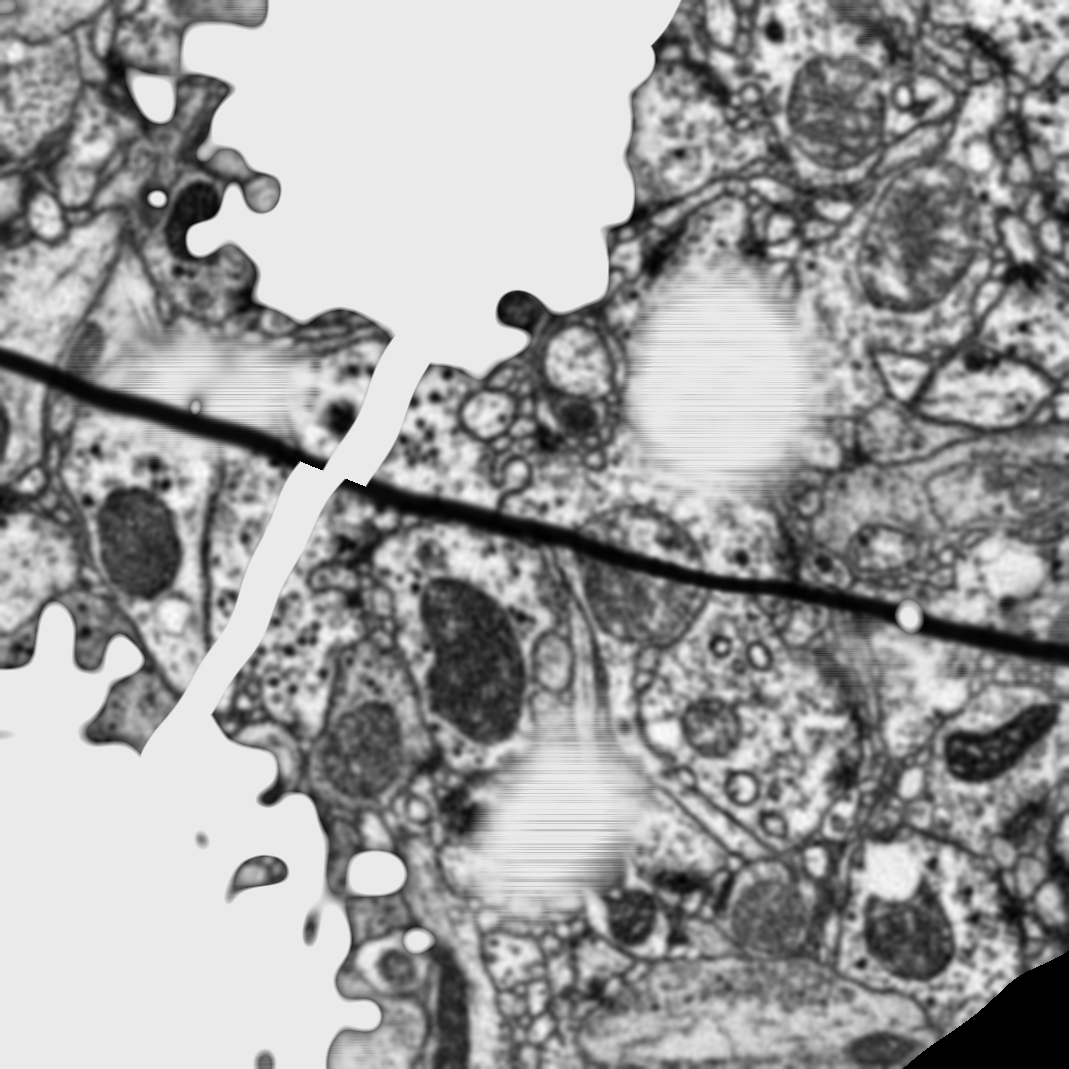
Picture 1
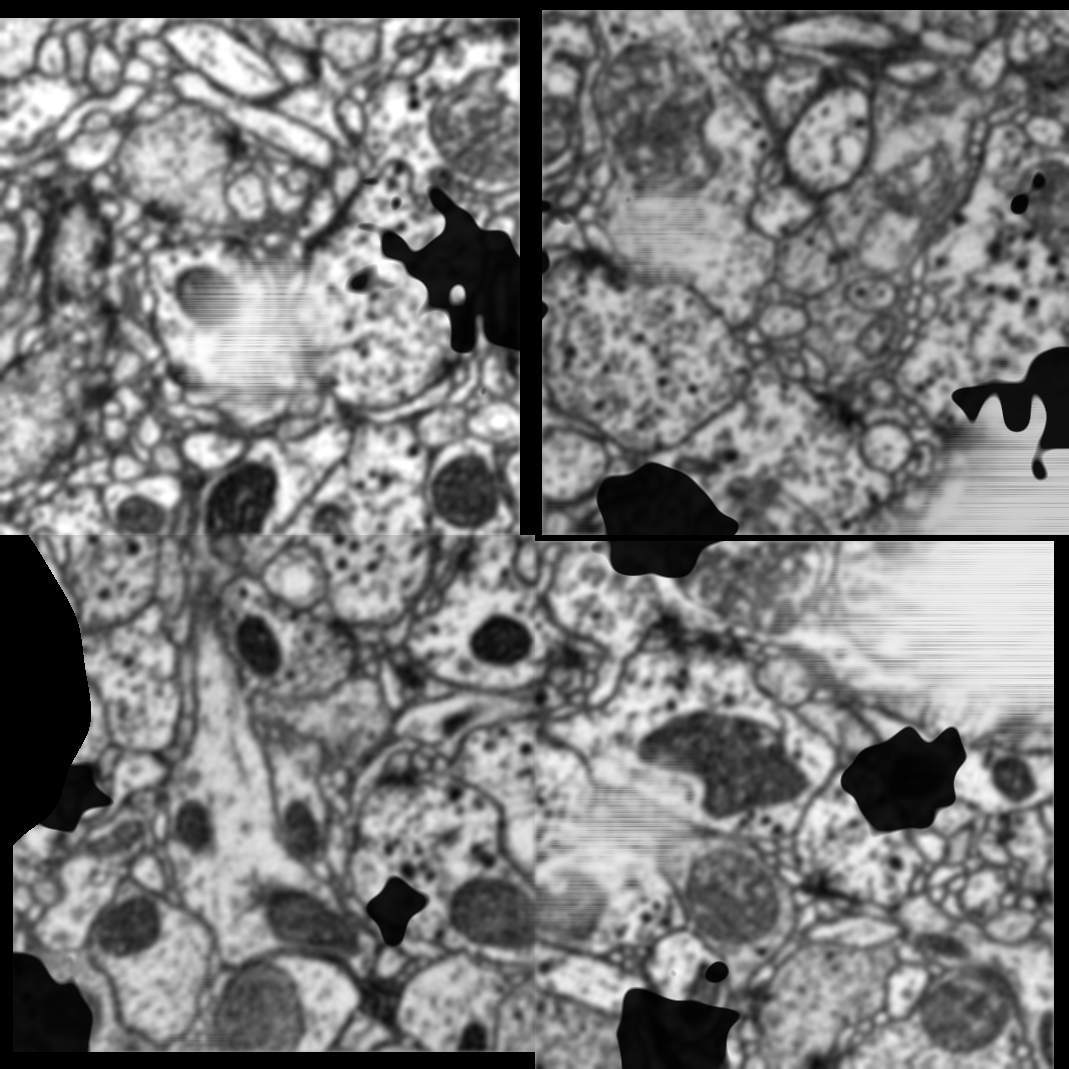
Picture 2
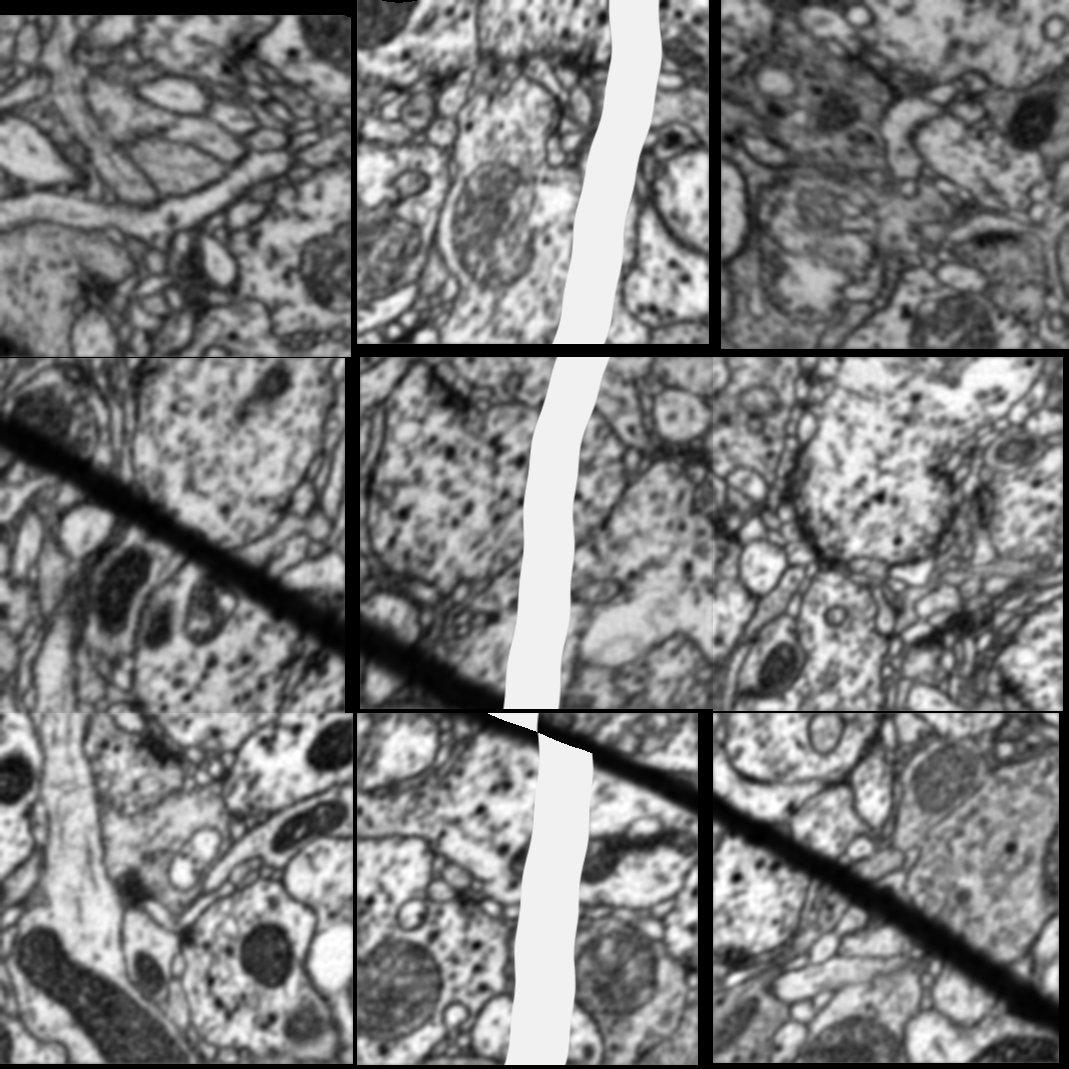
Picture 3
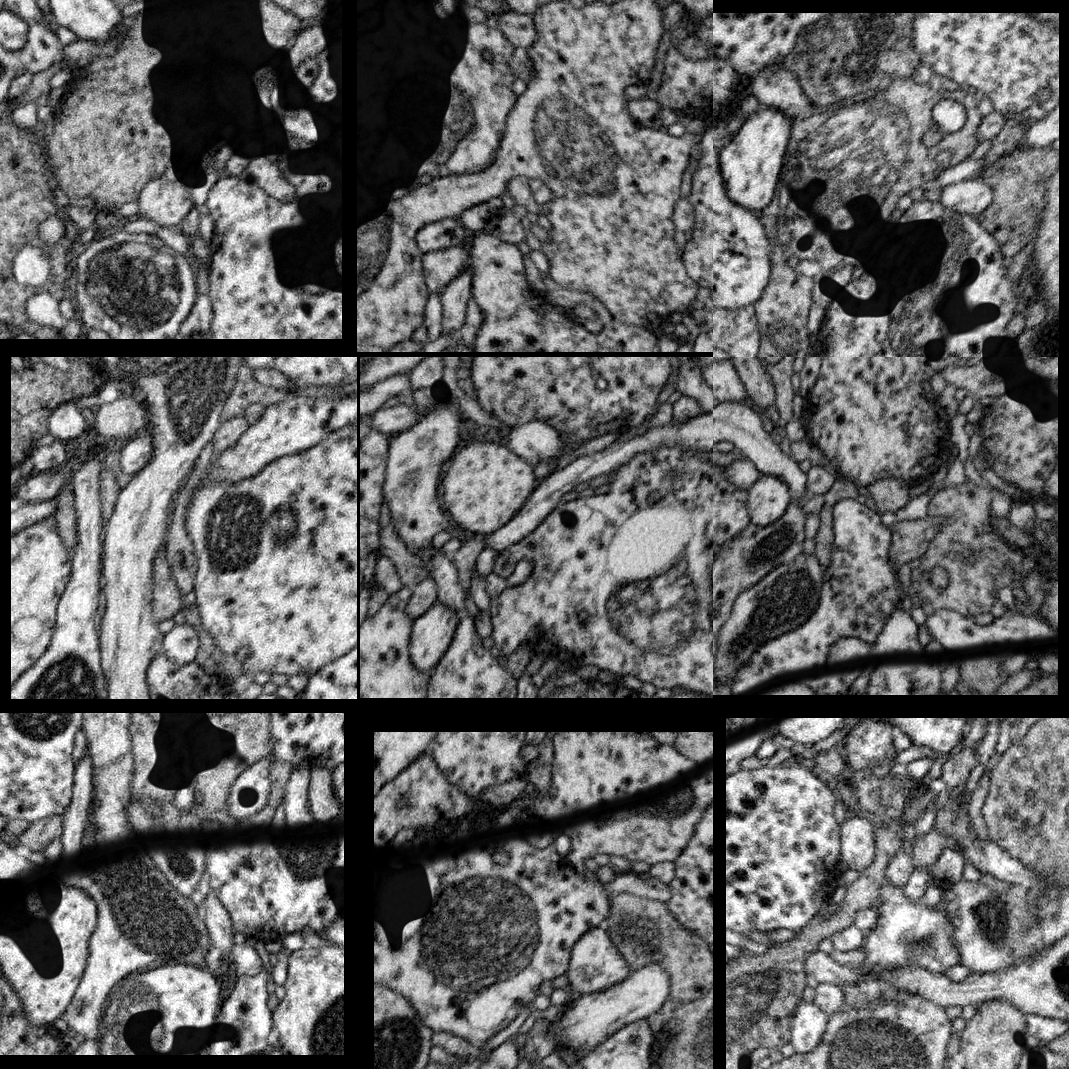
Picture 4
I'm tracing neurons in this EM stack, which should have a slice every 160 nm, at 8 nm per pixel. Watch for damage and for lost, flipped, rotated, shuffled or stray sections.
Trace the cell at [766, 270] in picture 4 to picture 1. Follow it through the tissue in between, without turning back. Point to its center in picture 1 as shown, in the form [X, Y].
[905, 376]

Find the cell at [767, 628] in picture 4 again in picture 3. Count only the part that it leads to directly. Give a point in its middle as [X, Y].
[775, 662]

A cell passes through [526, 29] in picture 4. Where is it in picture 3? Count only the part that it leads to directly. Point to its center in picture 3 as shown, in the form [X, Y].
[445, 132]

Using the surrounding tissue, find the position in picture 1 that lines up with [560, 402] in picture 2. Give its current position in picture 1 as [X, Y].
[622, 320]

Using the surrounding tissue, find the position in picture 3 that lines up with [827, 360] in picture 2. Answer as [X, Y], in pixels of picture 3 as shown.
[713, 467]

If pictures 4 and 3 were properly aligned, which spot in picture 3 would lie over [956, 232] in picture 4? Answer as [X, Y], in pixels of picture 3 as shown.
[968, 306]

